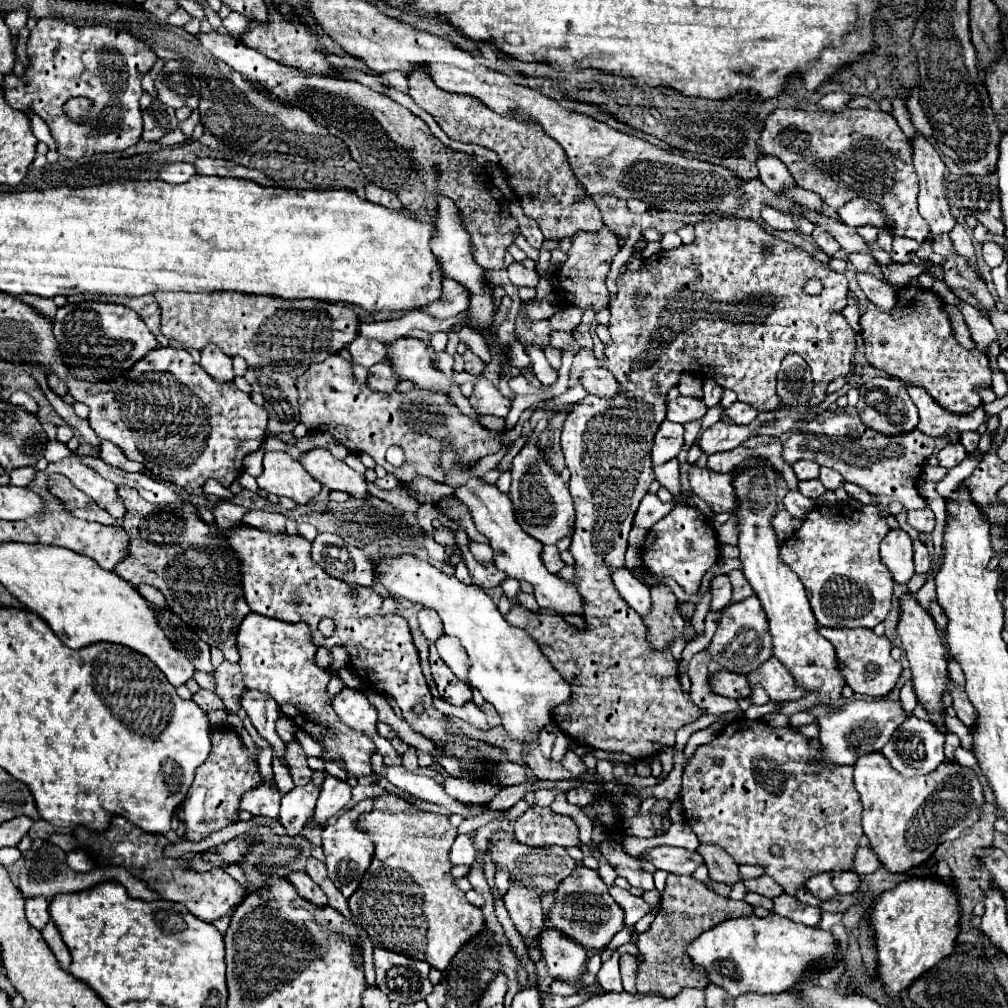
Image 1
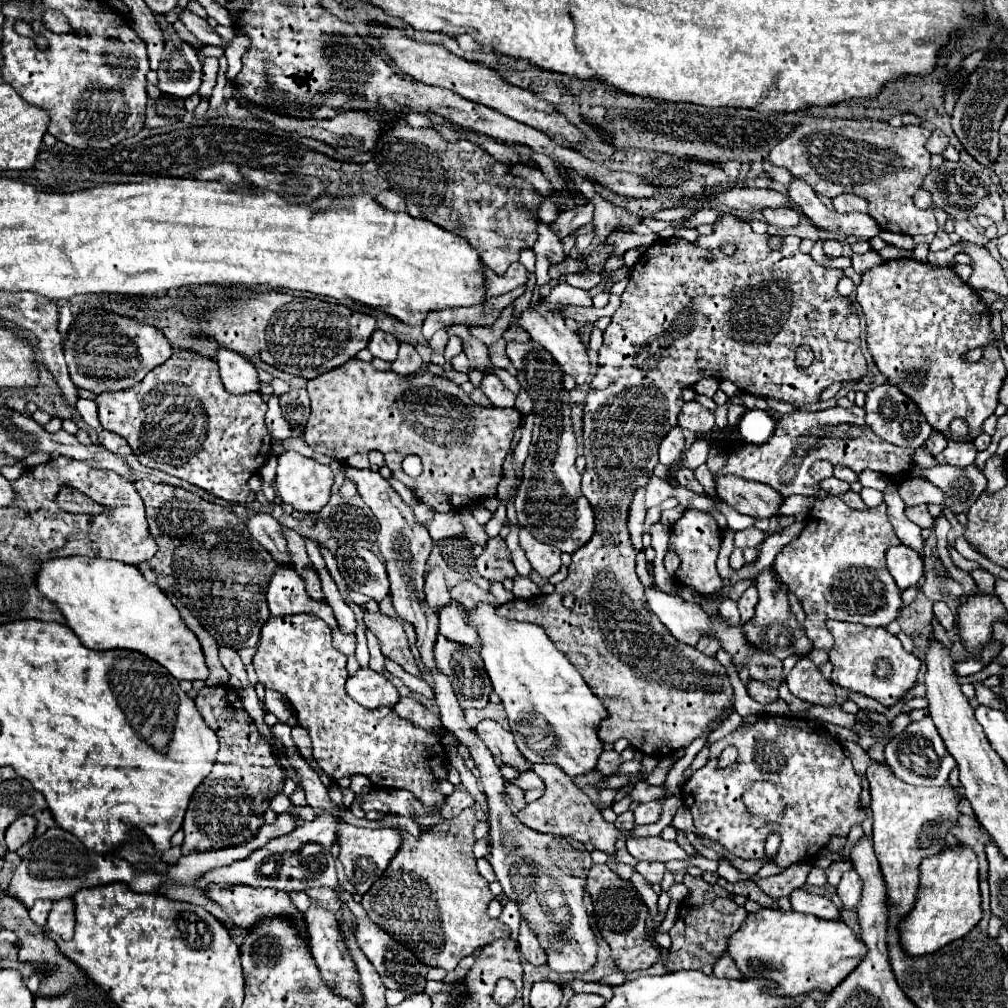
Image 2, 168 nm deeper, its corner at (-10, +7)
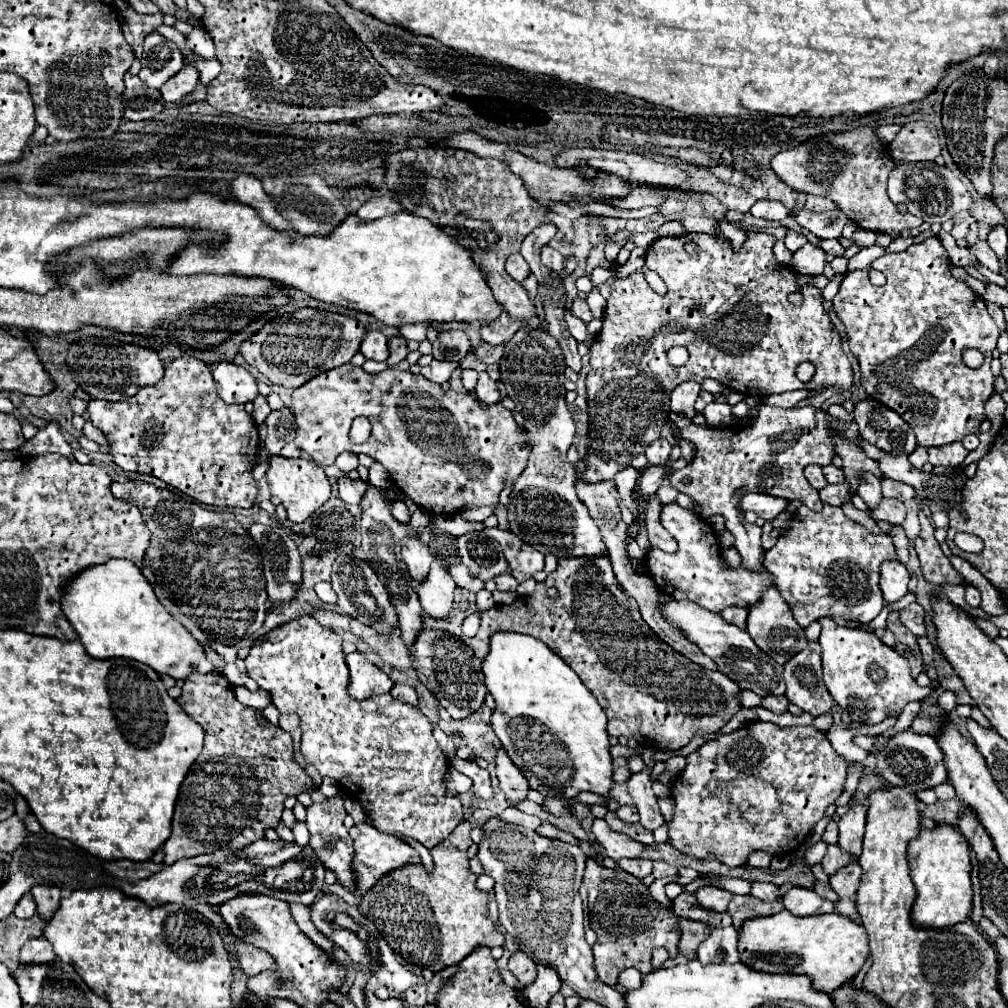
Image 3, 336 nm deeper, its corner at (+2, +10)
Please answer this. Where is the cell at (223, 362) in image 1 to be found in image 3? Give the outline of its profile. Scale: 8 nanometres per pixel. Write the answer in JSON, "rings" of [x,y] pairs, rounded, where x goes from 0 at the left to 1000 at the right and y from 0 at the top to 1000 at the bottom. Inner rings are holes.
{"rings":[[[219,357],[211,361],[209,371],[215,381],[215,391],[225,401],[243,401],[253,397],[253,393],[257,391],[255,377],[241,363]]]}

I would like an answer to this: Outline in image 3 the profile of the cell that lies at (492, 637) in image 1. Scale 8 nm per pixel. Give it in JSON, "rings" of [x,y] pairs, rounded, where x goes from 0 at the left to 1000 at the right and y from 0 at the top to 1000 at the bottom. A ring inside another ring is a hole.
{"rings":[[[491,627],[485,637],[485,647],[477,655],[481,681],[485,688],[491,692],[491,704],[487,710],[487,720],[495,730],[499,742],[513,762],[521,768],[527,782],[539,784],[539,788],[547,782],[559,786],[568,792],[576,784],[584,784],[602,792],[602,802],[612,804],[614,798],[604,792],[604,782],[608,778],[606,768],[606,750],[604,750],[604,730],[602,730],[602,710],[576,673],[557,655],[555,649],[547,647],[537,635],[515,629],[515,627]]]}

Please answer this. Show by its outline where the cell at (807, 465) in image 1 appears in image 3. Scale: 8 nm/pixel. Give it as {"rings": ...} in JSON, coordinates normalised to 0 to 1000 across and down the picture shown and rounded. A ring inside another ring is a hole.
{"rings":[[[803,460],[803,462],[799,464],[799,474],[801,474],[803,480],[805,480],[807,484],[811,484],[811,486],[814,486],[814,484],[820,482],[820,476],[818,476],[818,472],[816,472],[816,468],[814,468],[814,462],[811,462],[811,460]]]}

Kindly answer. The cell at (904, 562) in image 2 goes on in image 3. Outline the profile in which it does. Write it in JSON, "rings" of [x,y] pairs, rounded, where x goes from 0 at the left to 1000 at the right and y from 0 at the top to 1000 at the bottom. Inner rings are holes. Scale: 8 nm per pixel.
{"rings":[[[880,556],[874,560],[874,587],[878,597],[888,597],[900,589],[902,567],[892,556]]]}

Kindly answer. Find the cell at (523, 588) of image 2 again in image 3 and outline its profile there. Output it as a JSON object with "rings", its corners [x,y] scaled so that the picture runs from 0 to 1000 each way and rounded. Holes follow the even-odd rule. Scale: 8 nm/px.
{"rings":[[[507,567],[493,571],[491,577],[493,577],[493,585],[513,585],[513,581],[515,581],[515,577],[509,573]]]}

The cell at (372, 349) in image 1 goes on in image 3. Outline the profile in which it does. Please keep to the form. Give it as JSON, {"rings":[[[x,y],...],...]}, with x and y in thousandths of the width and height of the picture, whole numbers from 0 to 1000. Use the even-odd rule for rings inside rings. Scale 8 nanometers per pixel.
{"rings":[[[368,327],[362,331],[362,337],[358,339],[358,351],[362,355],[368,355],[368,357],[374,357],[374,359],[380,359],[384,357],[386,353],[386,347],[384,347],[384,335],[374,329],[374,327]]]}

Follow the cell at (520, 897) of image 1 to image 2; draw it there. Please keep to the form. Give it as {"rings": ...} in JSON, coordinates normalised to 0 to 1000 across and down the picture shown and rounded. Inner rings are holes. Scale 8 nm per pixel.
{"rings":[[[517,914],[517,924],[515,924],[515,943],[517,947],[527,955],[527,957],[541,957],[543,951],[541,951],[541,943],[537,941],[533,930],[529,928],[525,916]]]}

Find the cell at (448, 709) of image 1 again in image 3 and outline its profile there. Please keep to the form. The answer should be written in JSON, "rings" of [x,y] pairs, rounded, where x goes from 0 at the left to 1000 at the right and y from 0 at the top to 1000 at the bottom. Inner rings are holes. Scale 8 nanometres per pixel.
{"rings":[[[493,742],[493,748],[491,748],[491,768],[493,768],[495,780],[501,786],[505,796],[513,796],[523,790],[525,776],[519,770],[519,766],[505,754],[505,750],[499,742]]]}

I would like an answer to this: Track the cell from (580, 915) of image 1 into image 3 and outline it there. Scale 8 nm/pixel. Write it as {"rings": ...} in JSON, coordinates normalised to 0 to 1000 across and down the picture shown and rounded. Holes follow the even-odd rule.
{"rings":[[[582,851],[582,861],[578,869],[578,877],[584,883],[584,913],[586,921],[592,927],[592,935],[588,938],[590,946],[590,962],[592,968],[604,976],[612,976],[612,968],[618,960],[632,960],[634,964],[646,964],[646,946],[650,940],[658,938],[662,940],[664,948],[672,948],[672,933],[674,933],[674,921],[672,921],[672,909],[658,903],[646,889],[642,879],[632,873],[630,869],[624,869],[616,861],[600,861],[592,857],[590,851]]]}

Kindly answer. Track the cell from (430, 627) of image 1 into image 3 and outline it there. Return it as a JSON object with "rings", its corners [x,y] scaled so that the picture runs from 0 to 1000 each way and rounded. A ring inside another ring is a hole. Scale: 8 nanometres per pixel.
{"rings":[[[402,536],[398,550],[400,550],[400,556],[402,556],[412,579],[422,577],[422,573],[426,571],[428,556],[430,556],[426,544],[416,536]]]}

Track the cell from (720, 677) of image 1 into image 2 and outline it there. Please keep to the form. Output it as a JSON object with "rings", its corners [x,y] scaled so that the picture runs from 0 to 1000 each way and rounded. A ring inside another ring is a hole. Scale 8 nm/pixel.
{"rings":[[[745,674],[743,680],[741,680],[741,686],[743,686],[743,689],[745,689],[749,695],[753,695],[755,699],[761,699],[761,697],[767,697],[767,695],[773,693],[771,684],[761,682],[761,680],[755,678],[755,676],[747,676],[747,674]]]}

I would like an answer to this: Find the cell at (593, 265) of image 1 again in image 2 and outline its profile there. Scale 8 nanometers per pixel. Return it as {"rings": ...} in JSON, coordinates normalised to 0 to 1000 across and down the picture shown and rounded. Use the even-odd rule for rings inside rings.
{"rings":[[[608,229],[600,239],[598,243],[608,243],[610,249],[608,253],[618,253],[622,247],[626,245],[634,245],[634,243],[646,243],[652,235],[646,231],[646,233],[630,233],[630,231],[620,231],[620,229]]]}

